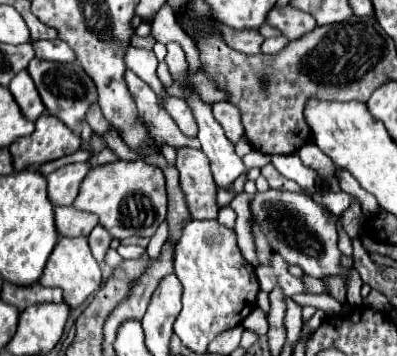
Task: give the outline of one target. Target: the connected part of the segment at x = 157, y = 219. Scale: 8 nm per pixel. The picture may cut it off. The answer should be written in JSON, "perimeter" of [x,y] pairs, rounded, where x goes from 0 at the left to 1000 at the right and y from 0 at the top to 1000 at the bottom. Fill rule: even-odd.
{"perimeter":[[[358,447],[242,463],[202,520],[186,581],[247,604],[252,632],[292,671],[317,671],[332,660],[383,666],[418,615],[413,492],[393,463],[368,463]]]}

